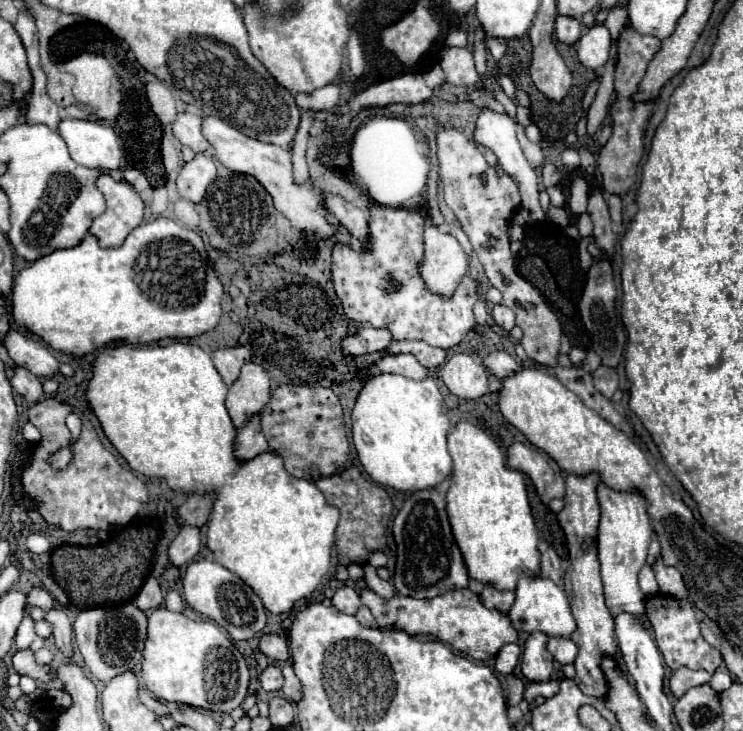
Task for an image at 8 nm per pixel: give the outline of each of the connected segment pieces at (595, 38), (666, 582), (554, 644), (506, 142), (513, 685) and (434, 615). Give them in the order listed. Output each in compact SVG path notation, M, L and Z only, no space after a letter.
M604 25L590 27L578 41L578 59L588 69L602 69L602 65L608 61L610 51L610 33Z
M658 557L654 573L656 573L656 579L658 579L660 591L664 595L672 595L674 599L686 599L688 597L688 589L684 587L684 581L682 581L682 577L680 577L676 567L666 567L662 563L662 559Z
M550 637L548 639L548 651L552 653L552 657L560 665L574 663L574 659L578 655L578 647L570 639L562 639L562 637Z
M482 109L478 121L476 121L476 129L474 129L474 141L488 147L490 151L494 151L494 155L498 157L498 163L500 167L504 169L504 173L512 175L512 179L516 179L516 185L520 187L520 197L522 197L522 207L528 209L530 213L530 221L532 223L538 223L538 221L544 221L544 211L540 207L540 201L538 201L538 193L540 193L540 179L538 179L538 173L530 167L530 163L526 161L522 149L520 149L520 143L516 139L516 125L512 121L510 115L500 115L500 113L494 113L490 109Z
M510 673L510 675L506 675L506 685L508 685L508 693L510 693L508 703L510 705L520 705L524 701L524 689L526 689L524 679Z
M364 589L360 599L362 605L372 611L380 629L398 629L408 635L434 635L476 661L486 661L494 657L506 643L516 643L516 629L512 627L510 617L502 611L486 609L478 595L470 589L452 589L434 599L414 599L404 595L382 599L370 589Z

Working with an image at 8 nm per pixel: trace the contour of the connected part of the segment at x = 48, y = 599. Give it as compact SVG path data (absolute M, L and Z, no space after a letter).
M34 587L33 589L30 589L30 593L28 593L26 597L28 597L29 604L40 607L45 611L55 607L53 597L42 587Z

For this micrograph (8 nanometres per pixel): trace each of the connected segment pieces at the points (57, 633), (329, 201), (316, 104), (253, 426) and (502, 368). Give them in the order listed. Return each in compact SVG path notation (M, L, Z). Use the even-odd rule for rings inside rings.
M52 609L46 615L46 621L52 623L54 627L54 643L56 647L66 655L72 657L74 655L74 647L72 647L72 625L68 621L68 617L60 611L60 609Z
M326 195L324 203L326 203L326 209L338 219L338 223L342 227L346 227L350 231L350 235L354 235L362 243L362 247L366 249L368 247L368 219L370 217L362 209L350 205L348 201L344 201L338 195Z
M326 85L314 93L298 93L296 97L296 105L300 109L314 109L314 111L330 111L338 105L340 99L340 87L338 85Z
M256 413L240 427L236 441L236 455L240 459L252 459L266 449L268 449L268 441L260 429L260 413Z
M492 351L488 357L484 357L482 365L488 367L500 379L504 379L504 377L508 377L508 375L512 375L512 373L522 369L522 365L516 363L506 351Z

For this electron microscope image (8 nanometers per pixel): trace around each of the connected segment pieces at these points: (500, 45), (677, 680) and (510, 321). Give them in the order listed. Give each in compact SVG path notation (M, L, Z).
M486 37L486 39L488 39L488 47L490 47L492 61L498 63L500 57L504 55L504 51L506 51L506 41L504 39L496 39L496 37Z
M680 667L672 673L670 677L670 691L672 695L678 699L682 697L690 687L696 687L696 685L702 685L702 683L708 683L712 679L712 675L708 671L694 671L694 669L688 669L688 667Z
M494 305L492 307L492 317L494 317L496 325L500 325L506 331L510 331L514 327L514 323L516 323L514 321L514 313L508 307L504 307L504 305Z

